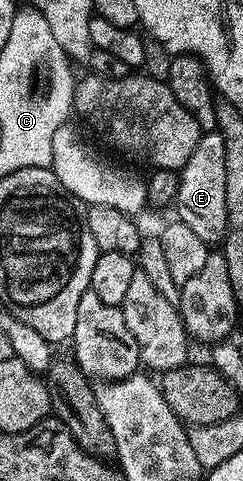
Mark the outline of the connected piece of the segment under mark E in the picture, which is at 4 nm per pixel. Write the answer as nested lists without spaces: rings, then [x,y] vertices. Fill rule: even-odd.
[[[218,132],[202,133],[191,160],[180,170],[178,194],[175,203],[176,217],[208,244],[220,243],[226,235],[227,220],[227,165],[224,160],[224,138]]]

